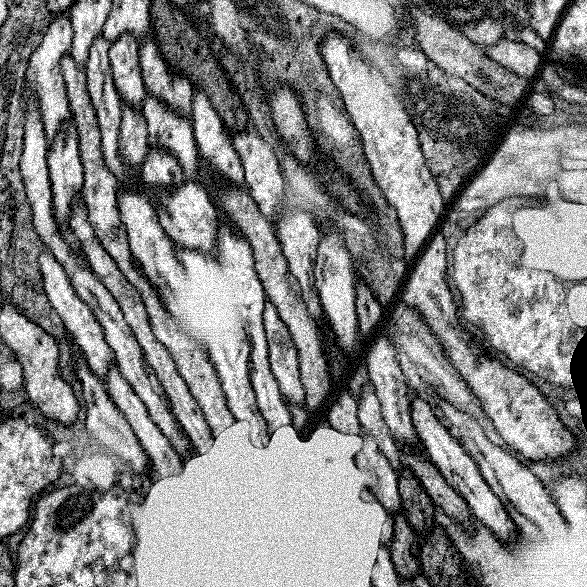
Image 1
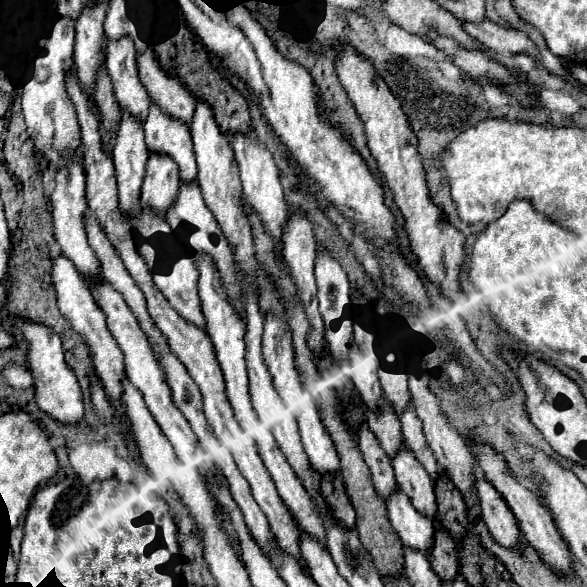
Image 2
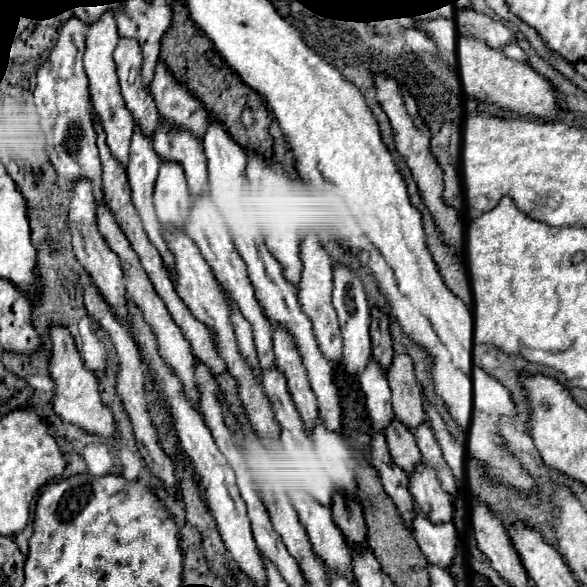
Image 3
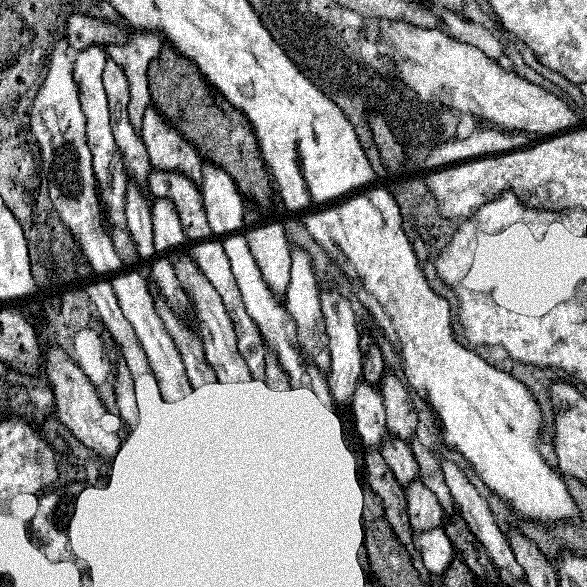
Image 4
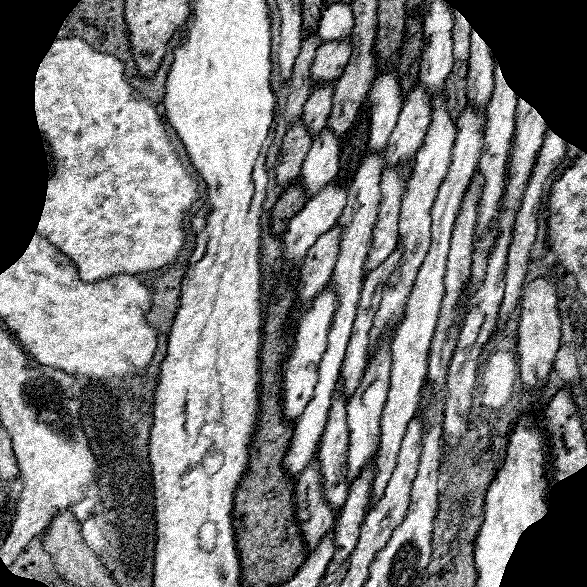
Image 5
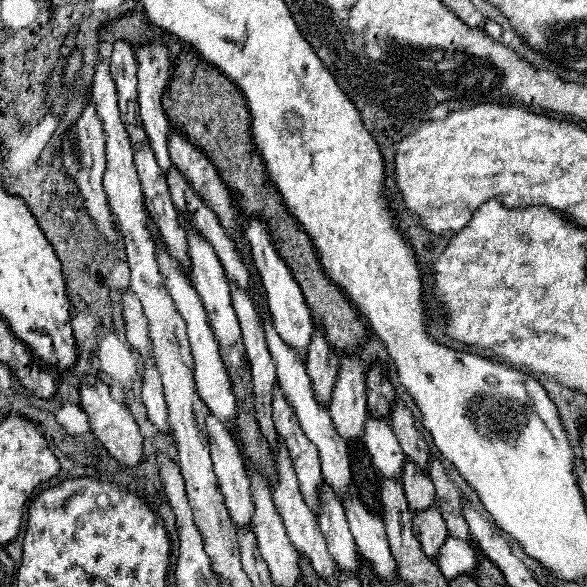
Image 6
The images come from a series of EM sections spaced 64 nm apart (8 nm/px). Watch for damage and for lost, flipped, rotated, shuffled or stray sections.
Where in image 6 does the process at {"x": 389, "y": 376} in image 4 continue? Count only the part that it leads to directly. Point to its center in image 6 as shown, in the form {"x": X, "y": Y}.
{"x": 413, "y": 445}

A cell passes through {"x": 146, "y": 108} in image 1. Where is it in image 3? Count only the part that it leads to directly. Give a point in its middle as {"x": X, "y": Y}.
{"x": 170, "y": 146}

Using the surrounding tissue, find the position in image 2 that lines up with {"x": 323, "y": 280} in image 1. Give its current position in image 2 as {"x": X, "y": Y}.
{"x": 317, "y": 267}

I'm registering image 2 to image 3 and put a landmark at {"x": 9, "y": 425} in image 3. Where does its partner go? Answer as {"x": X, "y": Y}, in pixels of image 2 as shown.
{"x": 0, "y": 428}

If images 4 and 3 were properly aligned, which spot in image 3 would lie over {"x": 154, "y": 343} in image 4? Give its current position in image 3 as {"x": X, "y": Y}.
{"x": 168, "y": 344}

